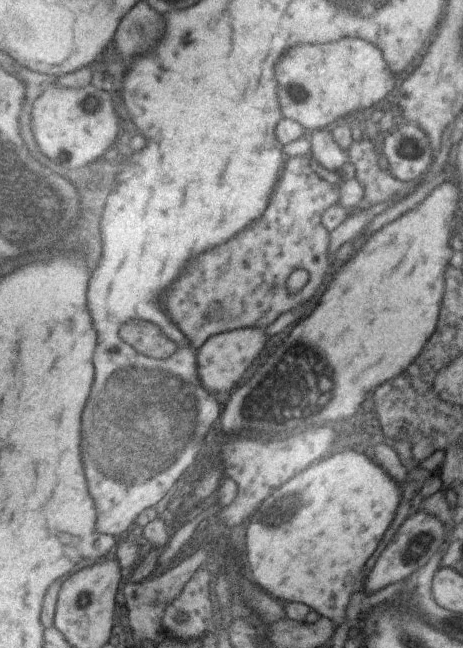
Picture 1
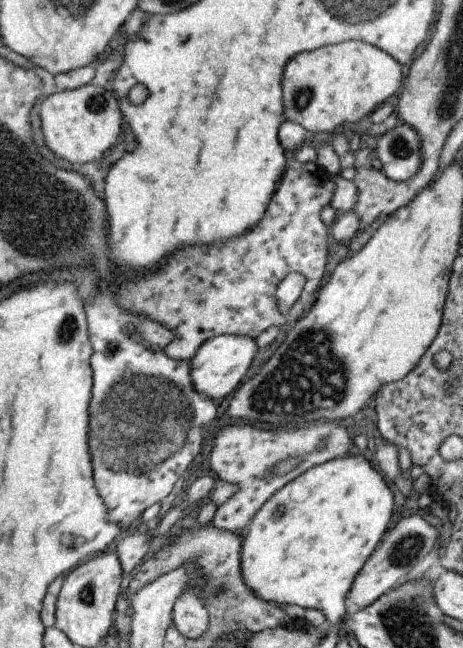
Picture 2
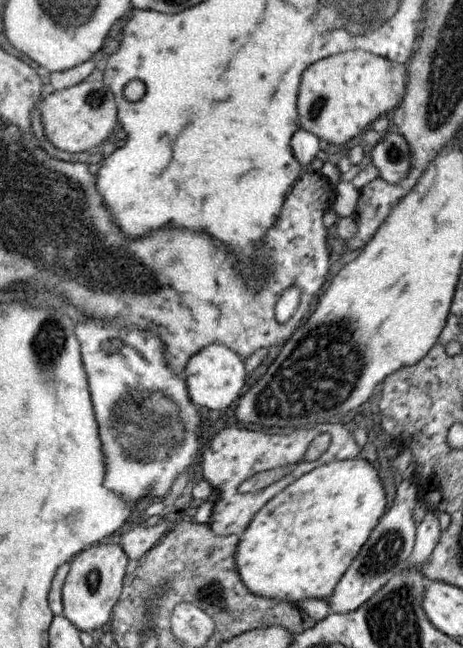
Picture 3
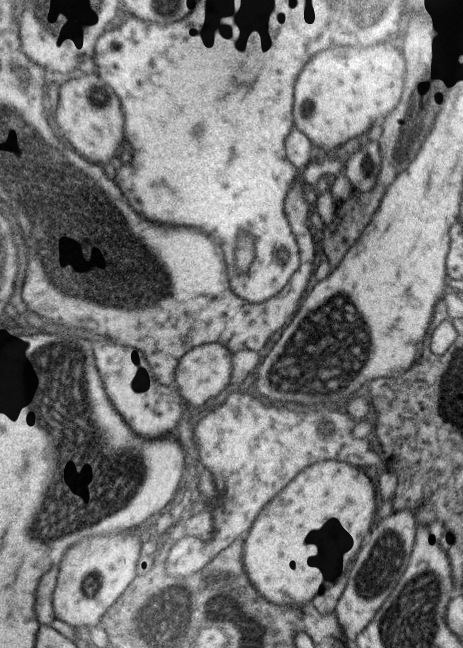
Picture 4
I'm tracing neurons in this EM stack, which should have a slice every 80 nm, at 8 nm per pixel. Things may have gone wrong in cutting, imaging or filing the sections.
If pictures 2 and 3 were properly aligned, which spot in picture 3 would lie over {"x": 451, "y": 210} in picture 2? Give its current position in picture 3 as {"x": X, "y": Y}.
{"x": 455, "y": 210}

